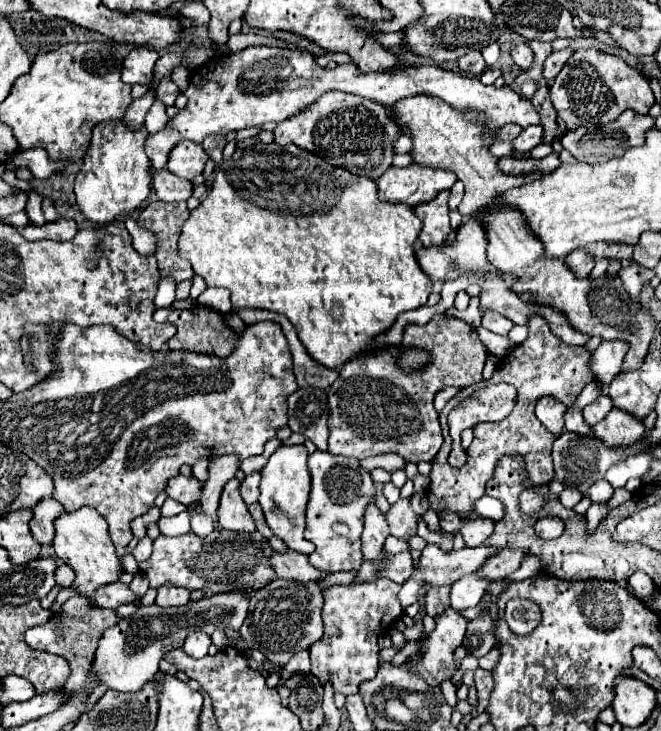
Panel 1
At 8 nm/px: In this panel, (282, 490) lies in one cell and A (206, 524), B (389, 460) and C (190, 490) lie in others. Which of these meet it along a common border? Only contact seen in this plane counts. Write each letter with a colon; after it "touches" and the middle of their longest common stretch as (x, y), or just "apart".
A: apart
B: apart
C: apart

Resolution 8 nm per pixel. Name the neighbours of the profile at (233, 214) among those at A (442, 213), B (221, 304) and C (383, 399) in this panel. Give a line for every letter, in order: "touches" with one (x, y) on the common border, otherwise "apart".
A: touches (421, 224)
B: touches (228, 291)
C: touches (352, 358)

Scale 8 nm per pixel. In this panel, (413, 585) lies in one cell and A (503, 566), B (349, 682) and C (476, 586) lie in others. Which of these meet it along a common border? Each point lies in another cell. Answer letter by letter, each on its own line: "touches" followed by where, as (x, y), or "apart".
A: touches (483, 560)
B: touches (398, 598)
C: touches (461, 577)

